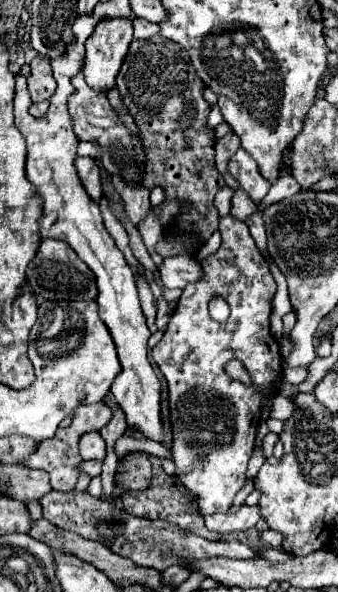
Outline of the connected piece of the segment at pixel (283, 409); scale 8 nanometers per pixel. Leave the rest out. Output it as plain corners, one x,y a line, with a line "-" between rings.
277,395
273,399
273,417
287,421
289,417
293,417
295,413
295,399
293,397
285,397
285,395

